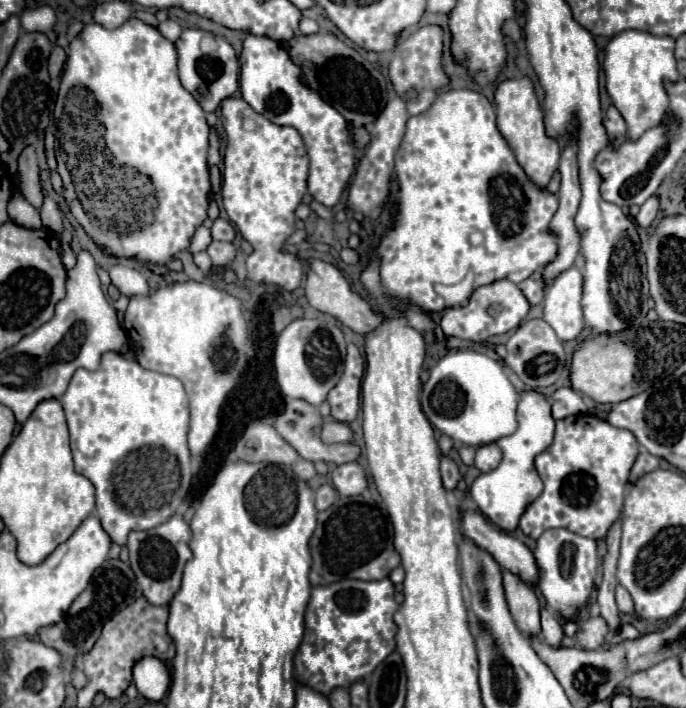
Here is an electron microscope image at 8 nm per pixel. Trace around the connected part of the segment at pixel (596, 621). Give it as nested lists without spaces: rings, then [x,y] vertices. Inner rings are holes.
[[[598,615],[598,617],[590,617],[580,623],[576,639],[582,649],[598,649],[598,647],[602,647],[606,635],[608,635],[608,625]]]

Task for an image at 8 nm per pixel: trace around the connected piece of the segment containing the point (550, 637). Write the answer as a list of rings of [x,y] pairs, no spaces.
[[[542,607],[542,611],[540,611],[540,633],[544,635],[542,639],[548,645],[552,645],[552,647],[560,645],[560,641],[564,637],[564,631],[562,631],[560,621],[546,607]]]

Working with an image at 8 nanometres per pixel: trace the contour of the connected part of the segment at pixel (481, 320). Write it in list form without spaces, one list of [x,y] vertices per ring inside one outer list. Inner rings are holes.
[[[494,281],[490,285],[478,287],[470,303],[466,307],[450,307],[444,311],[440,319],[440,327],[446,337],[460,337],[460,339],[472,339],[472,341],[486,341],[494,335],[508,333],[520,325],[520,321],[528,315],[530,303],[526,301],[520,287],[512,281]]]

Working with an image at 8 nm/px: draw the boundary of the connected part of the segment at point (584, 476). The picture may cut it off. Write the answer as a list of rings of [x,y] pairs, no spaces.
[[[580,413],[556,421],[552,445],[534,461],[544,483],[544,491],[528,503],[522,513],[522,533],[538,539],[544,531],[562,527],[582,537],[602,541],[610,525],[620,517],[624,487],[636,455],[638,443],[630,431],[618,429],[594,415]]]

